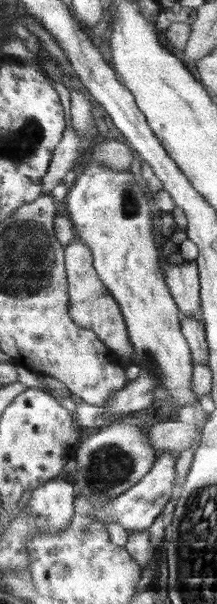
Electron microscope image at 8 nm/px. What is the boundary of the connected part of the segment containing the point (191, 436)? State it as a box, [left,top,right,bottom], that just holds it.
[144,421,198,454]

